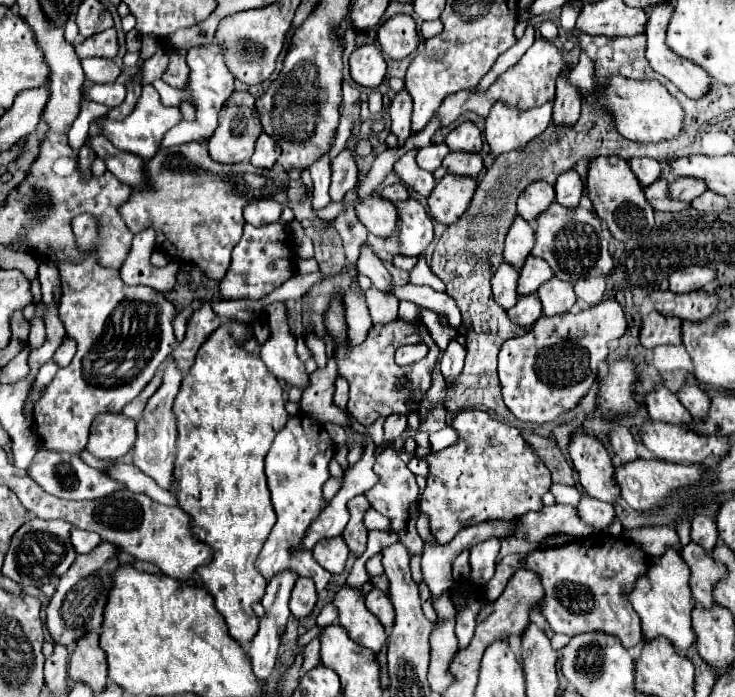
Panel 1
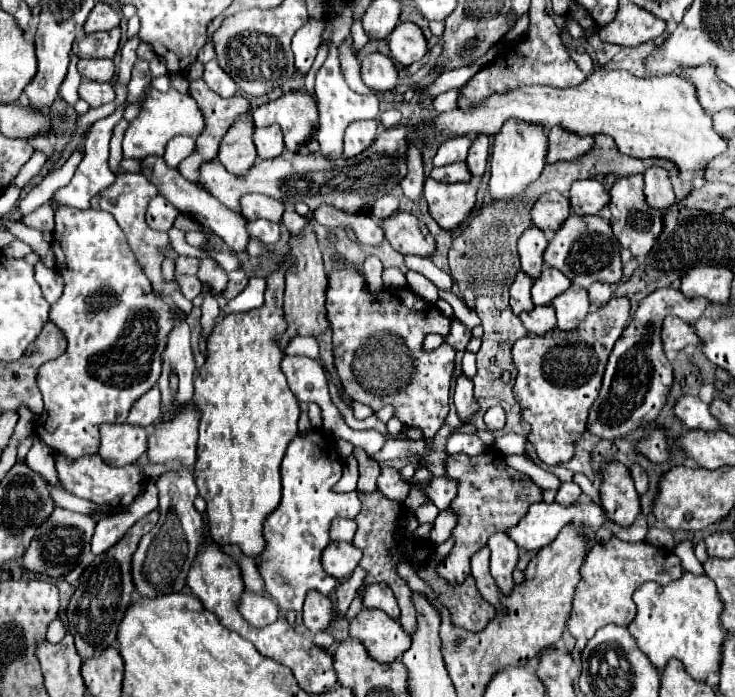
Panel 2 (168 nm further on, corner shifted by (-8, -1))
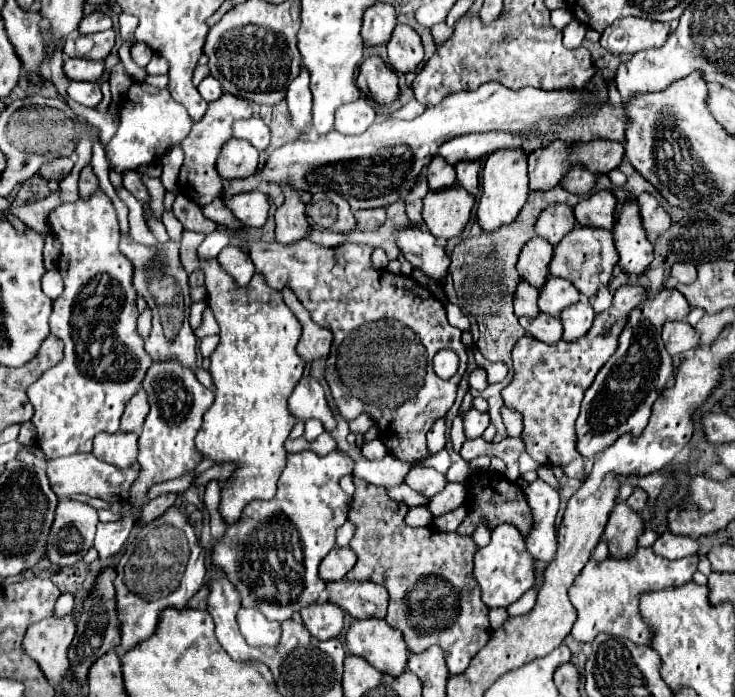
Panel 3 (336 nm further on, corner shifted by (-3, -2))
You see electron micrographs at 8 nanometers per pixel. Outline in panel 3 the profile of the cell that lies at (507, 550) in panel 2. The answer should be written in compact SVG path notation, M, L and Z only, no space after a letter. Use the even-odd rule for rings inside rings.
M499 524L491 534L491 542L477 550L473 576L479 582L481 598L489 608L507 608L535 586L535 558L527 552L525 538L513 524Z

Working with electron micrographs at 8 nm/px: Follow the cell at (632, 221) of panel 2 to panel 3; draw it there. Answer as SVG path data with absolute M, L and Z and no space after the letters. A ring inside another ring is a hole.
M637 202L623 206L613 230L613 238L619 252L619 268L625 274L643 274L653 262L653 244L647 240L643 230Z

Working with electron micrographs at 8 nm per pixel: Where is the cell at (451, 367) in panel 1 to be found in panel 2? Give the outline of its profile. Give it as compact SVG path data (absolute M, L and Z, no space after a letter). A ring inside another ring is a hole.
M460 373L456 379L456 387L454 387L454 405L462 421L468 419L478 409L478 405L472 399L472 387L474 387L472 381L464 373Z

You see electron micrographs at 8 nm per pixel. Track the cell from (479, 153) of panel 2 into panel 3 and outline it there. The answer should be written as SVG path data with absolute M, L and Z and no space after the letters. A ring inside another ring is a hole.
M459 162L455 164L457 182L463 186L469 194L479 194L479 162Z

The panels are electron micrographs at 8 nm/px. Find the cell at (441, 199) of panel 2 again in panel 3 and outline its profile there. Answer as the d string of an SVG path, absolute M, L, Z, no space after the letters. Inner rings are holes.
M461 186L429 192L423 200L423 220L437 238L455 238L469 222L475 198Z

